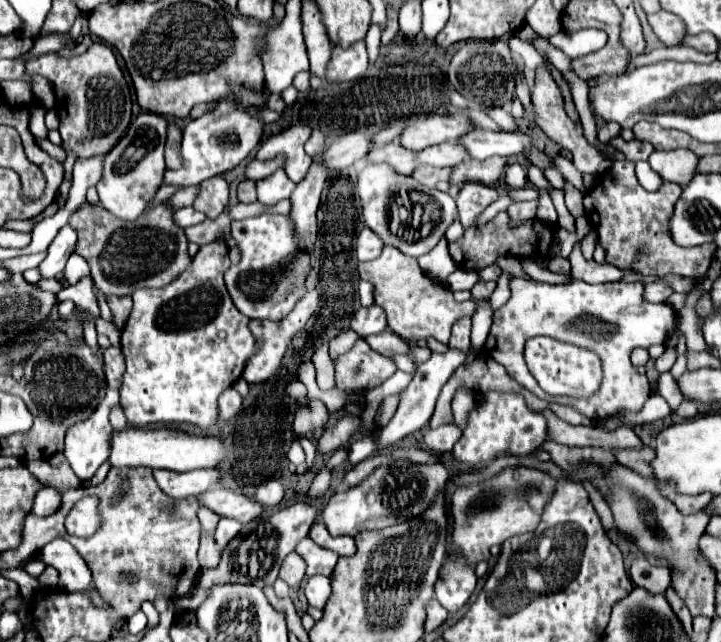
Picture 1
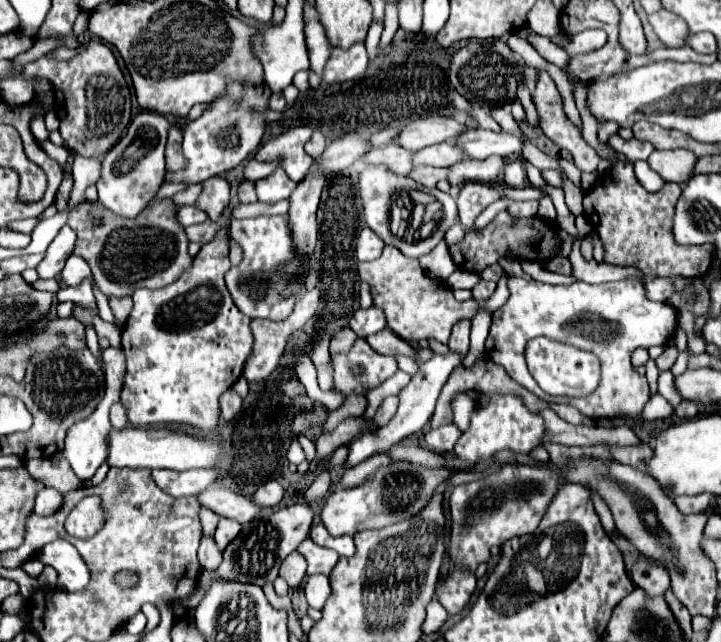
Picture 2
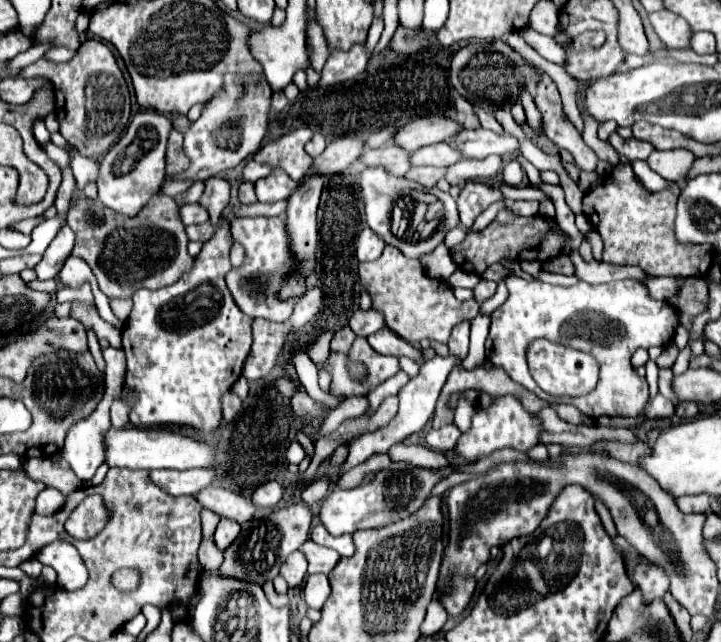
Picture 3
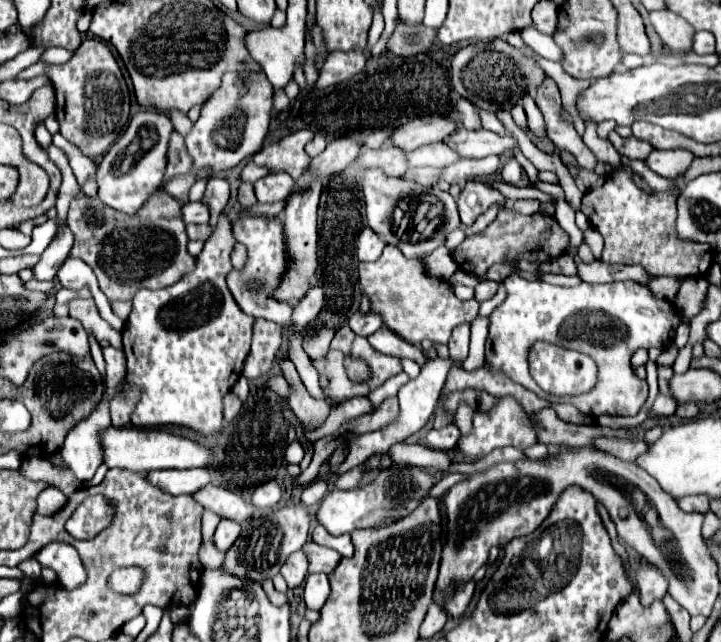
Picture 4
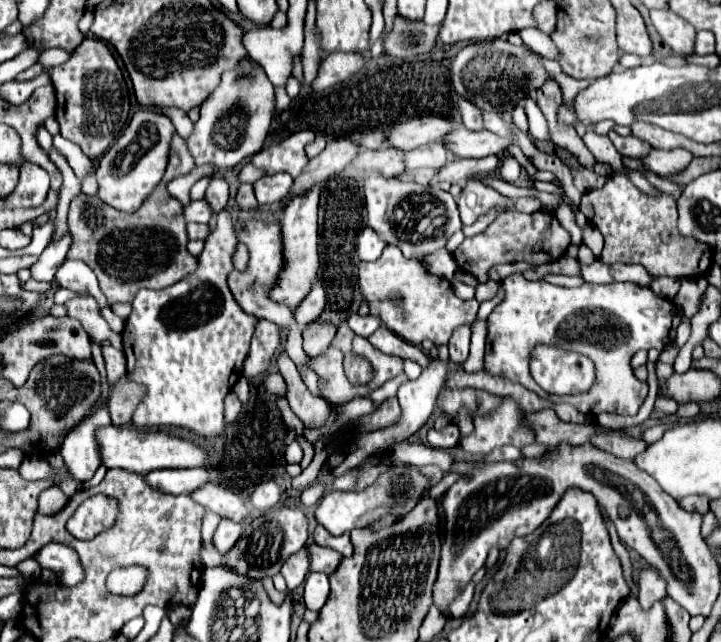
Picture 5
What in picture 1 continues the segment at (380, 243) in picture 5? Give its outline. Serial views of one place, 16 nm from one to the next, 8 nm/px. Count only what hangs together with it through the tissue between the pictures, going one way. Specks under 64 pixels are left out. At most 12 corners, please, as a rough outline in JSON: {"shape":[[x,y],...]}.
{"shape":[[364,228],[356,236],[358,260],[380,256],[384,242]]}

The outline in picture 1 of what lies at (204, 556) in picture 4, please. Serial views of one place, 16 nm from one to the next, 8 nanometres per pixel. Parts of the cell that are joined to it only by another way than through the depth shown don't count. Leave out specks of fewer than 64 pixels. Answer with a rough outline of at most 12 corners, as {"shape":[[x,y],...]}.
{"shape":[[201,531],[198,561],[215,568],[221,559],[214,536]]}

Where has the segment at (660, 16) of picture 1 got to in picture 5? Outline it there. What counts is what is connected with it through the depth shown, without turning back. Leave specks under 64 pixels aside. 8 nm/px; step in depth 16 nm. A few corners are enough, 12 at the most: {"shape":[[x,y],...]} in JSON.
{"shape":[[650,10],[662,40],[678,54],[694,54],[696,30],[670,10]]}

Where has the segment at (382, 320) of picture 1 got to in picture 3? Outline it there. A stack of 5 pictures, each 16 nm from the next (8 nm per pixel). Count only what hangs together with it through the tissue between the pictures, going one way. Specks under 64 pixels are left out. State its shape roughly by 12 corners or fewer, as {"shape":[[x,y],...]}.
{"shape":[[376,310],[358,312],[348,320],[358,336],[370,336],[384,326]]}

